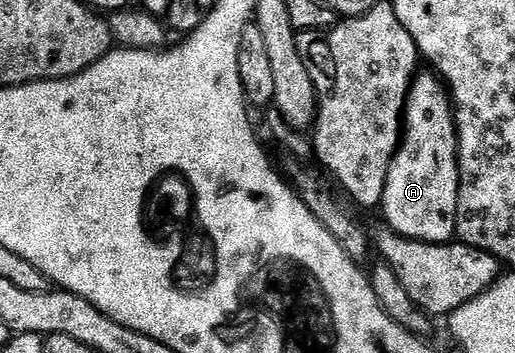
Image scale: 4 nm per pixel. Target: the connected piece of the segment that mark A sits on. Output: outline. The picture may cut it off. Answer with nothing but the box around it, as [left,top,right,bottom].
[380,73,461,242]

